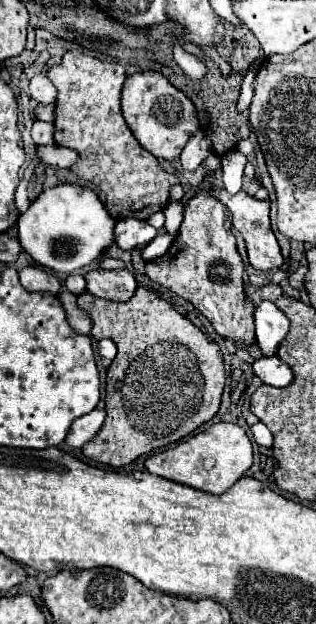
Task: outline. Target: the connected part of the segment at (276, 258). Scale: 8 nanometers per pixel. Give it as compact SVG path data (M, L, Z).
M220 191L218 193L218 199L222 203L226 203L226 207L230 209L232 213L232 225L240 231L240 235L244 237L246 241L246 247L248 247L248 261L254 269L258 271L270 271L270 269L278 269L282 265L282 253L280 253L280 247L278 247L278 241L270 229L270 219L268 219L268 213L270 213L270 199L264 199L264 201L258 201L246 193L236 193L236 195L230 195L228 191Z

